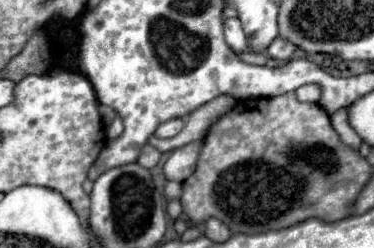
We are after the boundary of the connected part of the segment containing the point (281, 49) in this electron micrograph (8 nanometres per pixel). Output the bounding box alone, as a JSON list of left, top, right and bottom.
[267,38,295,62]

